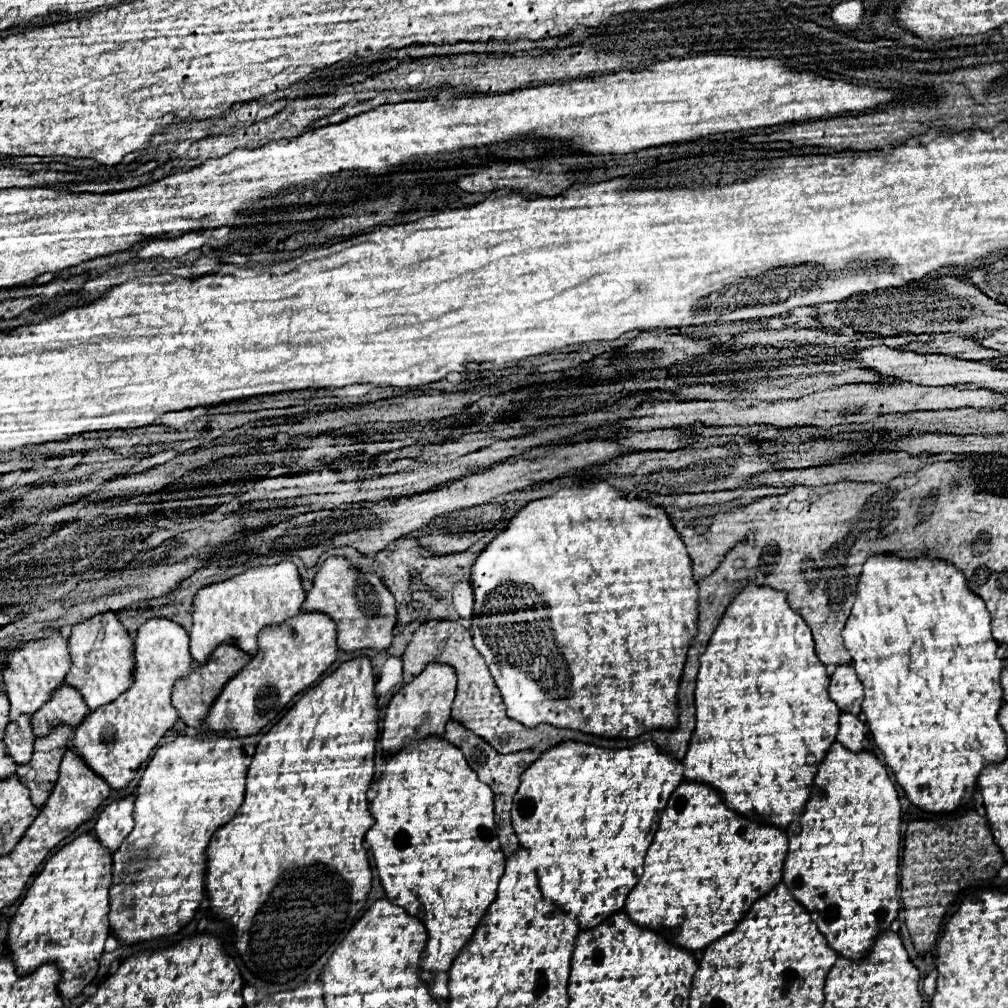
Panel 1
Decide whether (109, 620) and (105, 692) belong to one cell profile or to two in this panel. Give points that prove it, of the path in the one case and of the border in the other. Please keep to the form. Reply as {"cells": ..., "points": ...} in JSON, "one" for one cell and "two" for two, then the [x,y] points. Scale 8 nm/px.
{"cells":"one","points":[[110,656]]}

